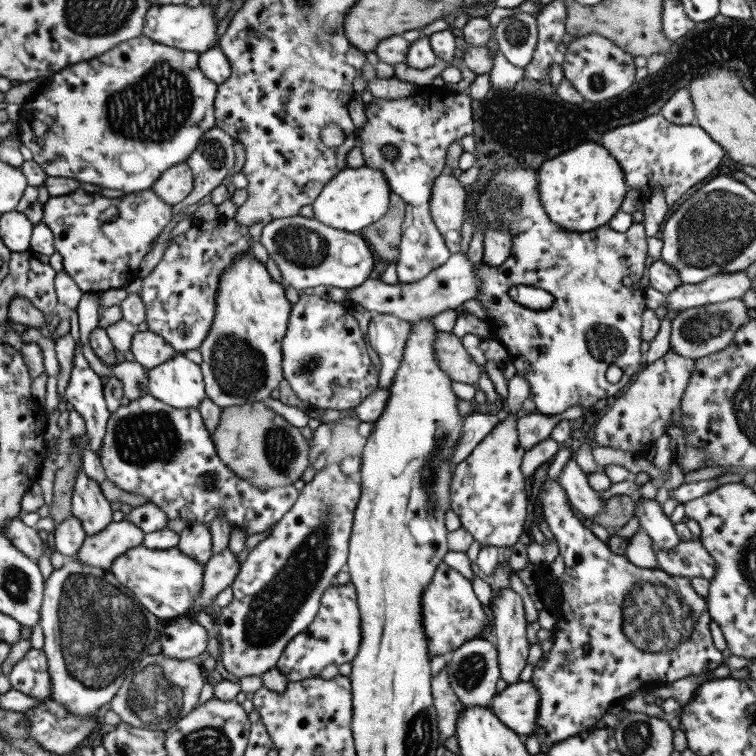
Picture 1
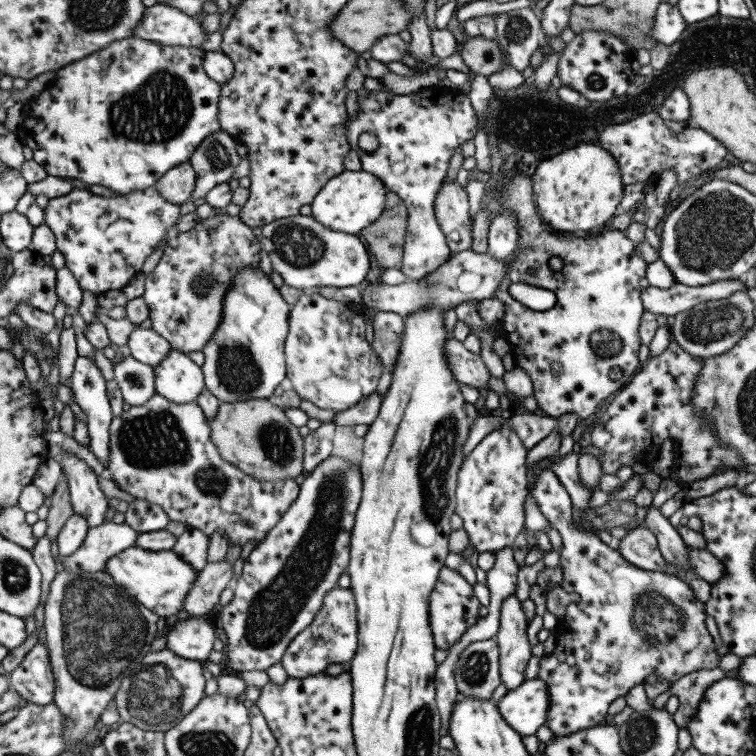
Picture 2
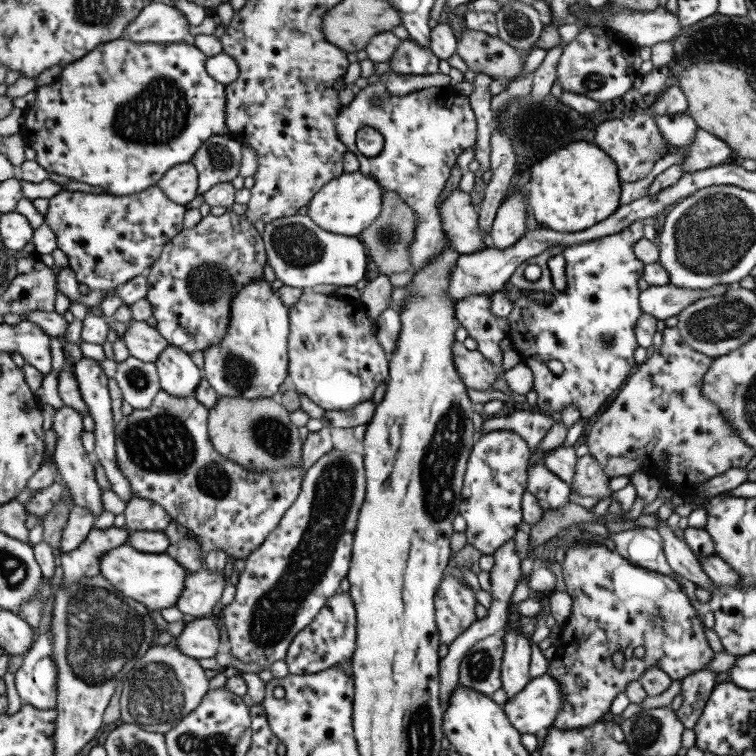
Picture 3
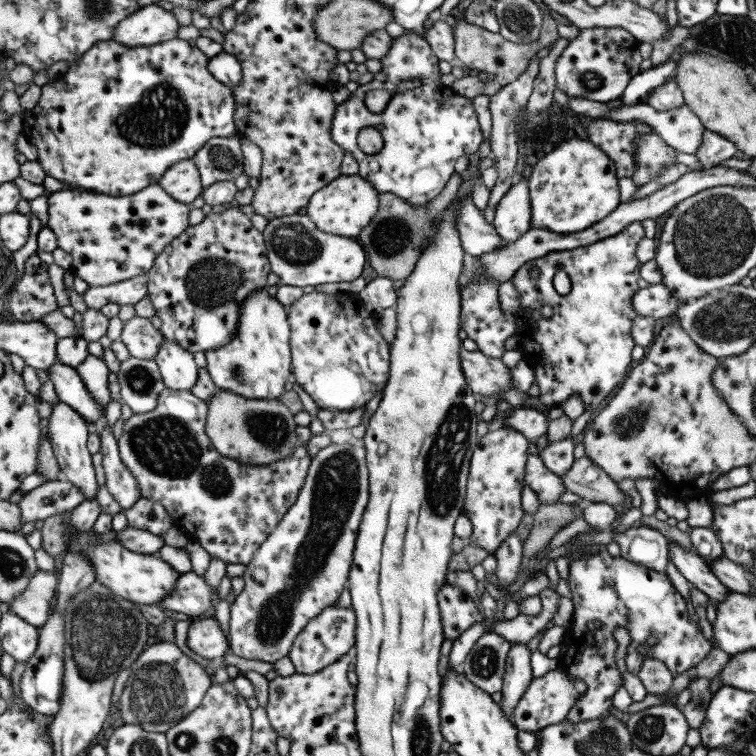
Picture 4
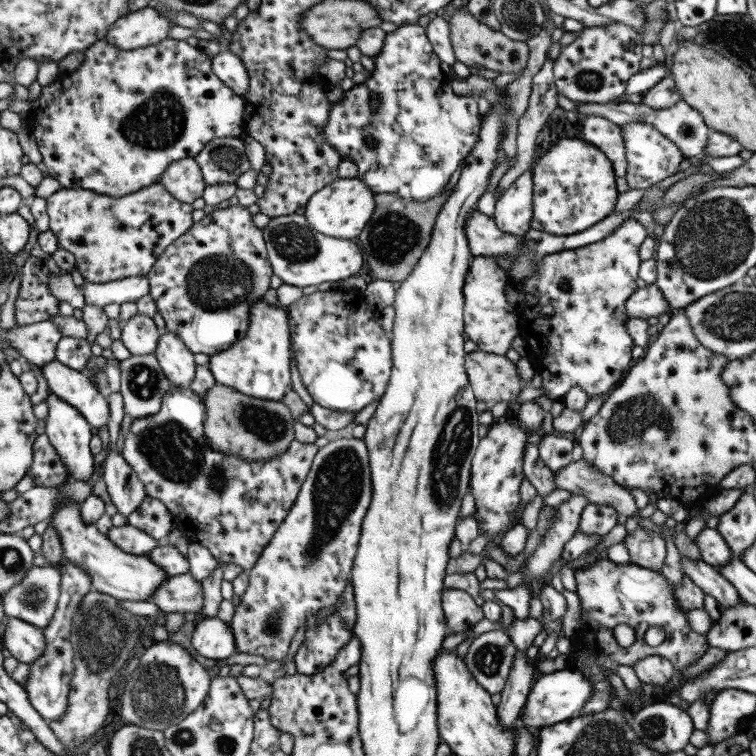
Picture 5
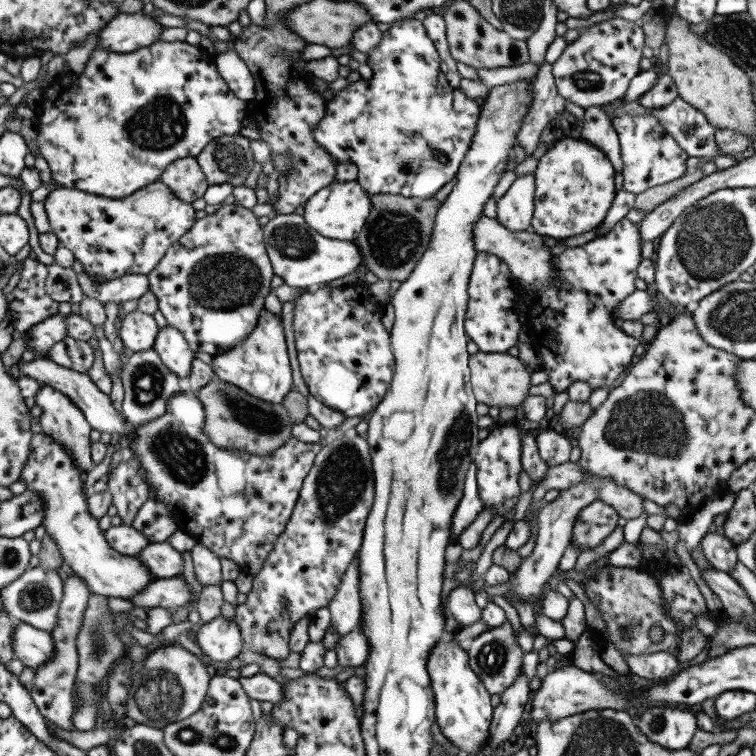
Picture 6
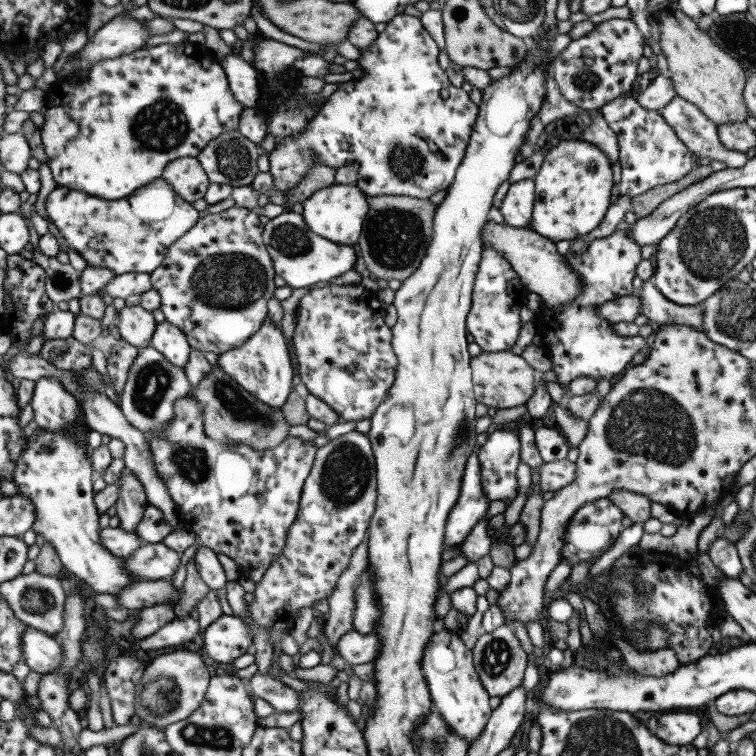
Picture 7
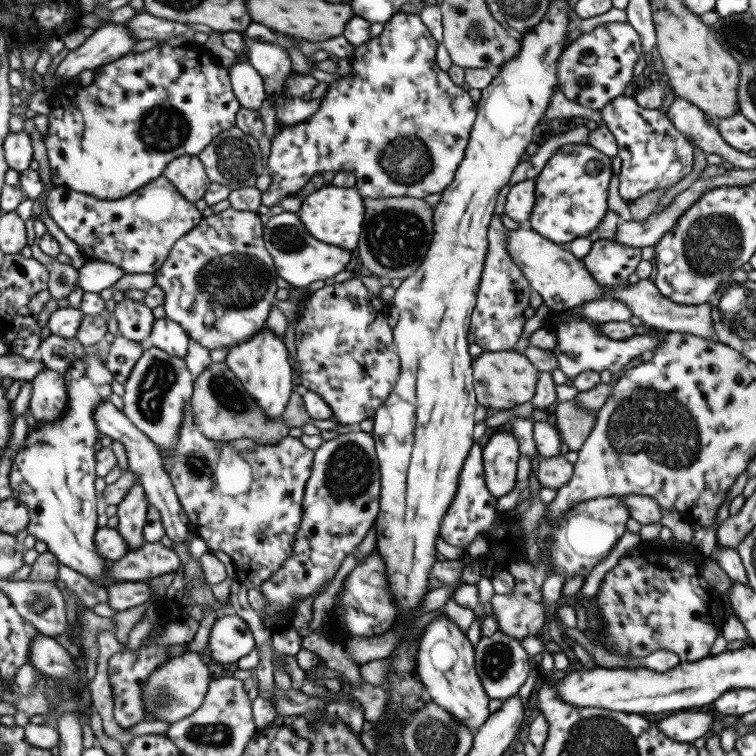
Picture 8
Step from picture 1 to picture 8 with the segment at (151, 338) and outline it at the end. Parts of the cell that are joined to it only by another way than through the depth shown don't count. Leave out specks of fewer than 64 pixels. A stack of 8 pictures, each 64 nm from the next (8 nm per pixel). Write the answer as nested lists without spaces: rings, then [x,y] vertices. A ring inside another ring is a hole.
[[[124,297],[116,303],[113,314],[118,322],[118,335],[145,346],[148,344],[155,318],[152,310],[144,305],[144,300],[134,301]]]

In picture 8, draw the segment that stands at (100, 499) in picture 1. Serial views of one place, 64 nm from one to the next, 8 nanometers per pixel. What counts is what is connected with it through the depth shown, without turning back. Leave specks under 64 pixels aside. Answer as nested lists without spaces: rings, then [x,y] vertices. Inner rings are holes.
[[[46,368],[34,377],[32,386],[29,409],[37,422],[52,422],[63,415],[69,396],[62,374]]]

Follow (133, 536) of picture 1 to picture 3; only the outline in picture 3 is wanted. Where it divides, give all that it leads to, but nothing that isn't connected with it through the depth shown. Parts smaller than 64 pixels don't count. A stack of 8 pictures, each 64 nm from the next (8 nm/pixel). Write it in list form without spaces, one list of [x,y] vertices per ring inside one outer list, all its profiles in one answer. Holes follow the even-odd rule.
[[[112,525],[106,529],[92,527],[87,537],[76,550],[60,553],[65,585],[81,580],[81,577],[93,577],[101,574],[101,558],[109,551],[126,545],[130,530],[127,527]]]

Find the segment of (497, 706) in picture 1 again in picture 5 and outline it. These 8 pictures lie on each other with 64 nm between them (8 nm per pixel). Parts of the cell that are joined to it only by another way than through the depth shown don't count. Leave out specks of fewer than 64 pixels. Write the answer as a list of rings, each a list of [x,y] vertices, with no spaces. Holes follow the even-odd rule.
[[[565,668],[539,675],[534,679],[530,692],[526,697],[524,708],[520,710],[519,725],[529,728],[554,725],[558,722],[568,721],[584,710],[584,703],[592,696],[592,683],[577,670]]]

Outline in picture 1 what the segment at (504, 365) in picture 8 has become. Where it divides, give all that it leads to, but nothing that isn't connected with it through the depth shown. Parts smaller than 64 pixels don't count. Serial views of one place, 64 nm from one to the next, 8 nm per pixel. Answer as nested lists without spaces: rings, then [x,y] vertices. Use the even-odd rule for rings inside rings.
[[[438,331],[433,349],[438,367],[454,382],[474,384],[480,379],[482,371],[463,347],[461,338],[454,333]]]

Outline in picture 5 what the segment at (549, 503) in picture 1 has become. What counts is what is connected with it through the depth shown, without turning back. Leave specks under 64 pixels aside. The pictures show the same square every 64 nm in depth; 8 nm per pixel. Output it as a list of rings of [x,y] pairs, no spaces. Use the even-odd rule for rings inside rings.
[[[535,438],[527,443],[523,460],[523,473],[532,486],[536,487],[541,501],[548,496],[552,490],[556,490],[555,474],[544,464],[540,458],[539,447]],[[600,559],[590,566],[584,566],[575,571],[576,591],[580,599],[581,621],[582,626],[578,632],[569,639],[570,649],[566,651],[566,668],[581,672],[593,686],[592,696],[587,703],[584,703],[584,710],[580,710],[578,715],[596,714],[596,712],[604,712],[609,709],[609,703],[612,700],[612,685],[606,677],[605,669],[611,672],[617,672],[616,664],[625,664],[634,667],[639,660],[642,660],[649,654],[661,656],[668,659],[674,665],[676,671],[683,672],[688,666],[694,662],[708,650],[707,635],[695,632],[688,624],[687,614],[679,607],[673,586],[669,585],[666,577],[659,571],[653,571],[634,563],[616,564],[610,559]],[[618,624],[628,624],[635,632],[635,641],[628,647],[623,648],[618,645],[614,639],[613,630]],[[658,626],[664,630],[664,641],[656,646],[651,647],[644,641],[644,633],[648,628]]]

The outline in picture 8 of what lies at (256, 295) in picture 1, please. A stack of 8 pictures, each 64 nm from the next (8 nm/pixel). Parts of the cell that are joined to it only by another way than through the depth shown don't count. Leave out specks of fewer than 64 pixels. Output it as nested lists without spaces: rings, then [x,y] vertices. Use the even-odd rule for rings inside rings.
[[[265,326],[249,340],[228,348],[224,363],[240,379],[247,393],[264,413],[271,419],[282,418],[290,395],[294,391],[295,382],[293,368],[288,362],[288,348],[278,335]]]

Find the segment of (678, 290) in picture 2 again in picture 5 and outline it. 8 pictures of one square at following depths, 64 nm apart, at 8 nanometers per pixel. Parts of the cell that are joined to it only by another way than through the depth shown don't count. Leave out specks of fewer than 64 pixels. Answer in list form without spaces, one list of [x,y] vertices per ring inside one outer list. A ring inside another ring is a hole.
[[[656,283],[647,284],[644,288],[637,288],[632,297],[628,298],[624,314],[628,319],[658,317],[670,310],[668,304]]]

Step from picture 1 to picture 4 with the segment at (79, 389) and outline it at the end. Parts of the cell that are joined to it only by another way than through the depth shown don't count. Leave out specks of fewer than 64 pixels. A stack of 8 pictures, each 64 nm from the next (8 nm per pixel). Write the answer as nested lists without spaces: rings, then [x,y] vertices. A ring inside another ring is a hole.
[[[88,355],[86,360],[75,369],[85,382],[86,390],[97,400],[101,408],[104,408],[106,416],[107,404],[111,401],[108,391],[109,370],[102,357]],[[104,422],[104,429],[99,434],[102,464],[105,470],[106,488],[118,501],[122,512],[132,508],[140,496],[140,489],[131,472],[123,465],[119,455],[117,440],[111,426]]]

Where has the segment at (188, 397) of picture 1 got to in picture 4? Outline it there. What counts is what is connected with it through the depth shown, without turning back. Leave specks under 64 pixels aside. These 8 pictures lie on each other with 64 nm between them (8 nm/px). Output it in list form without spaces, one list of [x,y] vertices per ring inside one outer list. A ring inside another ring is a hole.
[[[165,340],[154,358],[163,383],[172,390],[190,390],[198,381],[194,355],[177,342]]]

